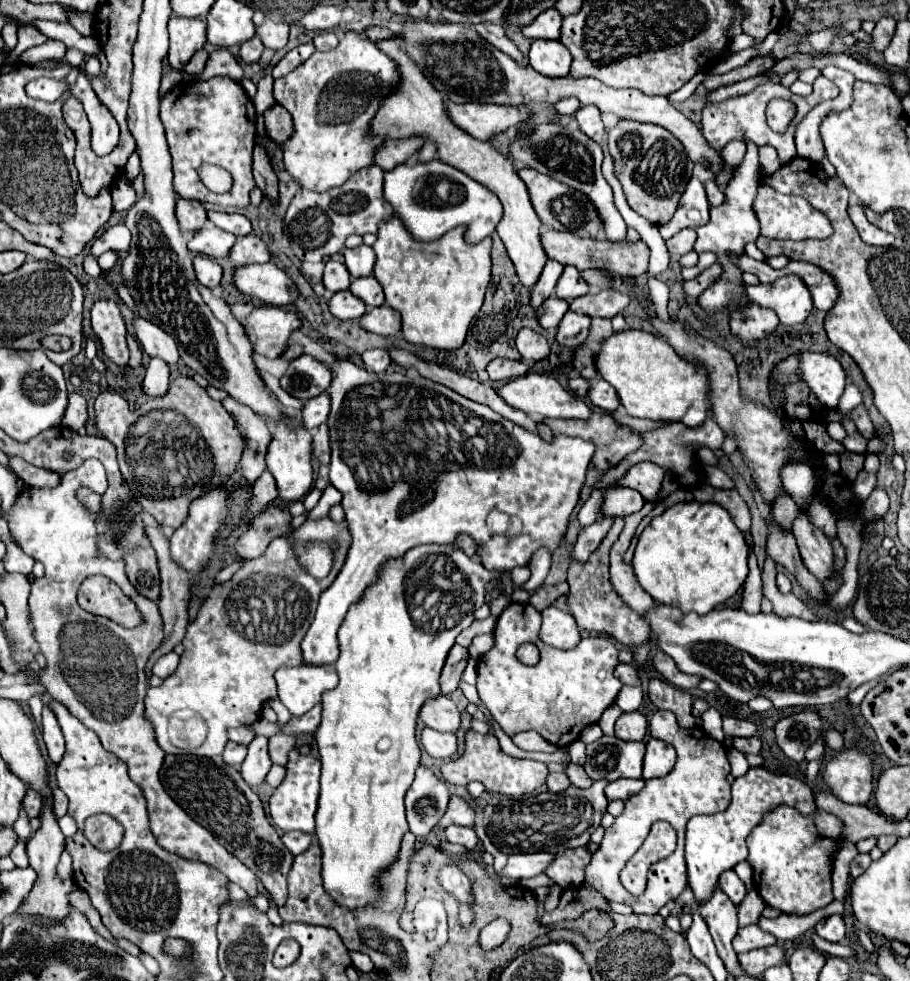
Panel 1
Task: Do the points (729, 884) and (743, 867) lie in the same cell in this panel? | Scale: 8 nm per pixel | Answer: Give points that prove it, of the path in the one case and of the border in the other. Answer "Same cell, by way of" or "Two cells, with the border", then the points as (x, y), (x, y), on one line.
Two cells, with the border (732, 869), (736, 872), (737, 876), (739, 876), (739, 878), (744, 882), (747, 891)

